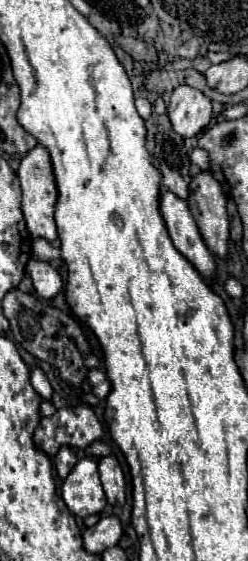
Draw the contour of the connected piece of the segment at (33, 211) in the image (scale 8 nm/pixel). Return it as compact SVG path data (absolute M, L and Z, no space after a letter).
M40 144L34 150L30 150L22 158L16 174L18 174L20 186L22 186L22 212L24 212L30 236L32 238L42 236L48 242L56 240L58 232L56 232L56 222L54 222L54 206L56 206L56 200L58 200L58 188L56 188L56 178L54 178L54 172L52 172L52 160L50 160L48 150Z

